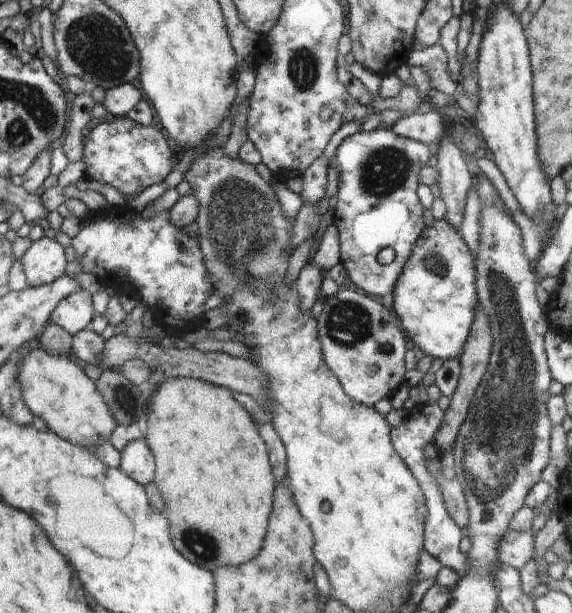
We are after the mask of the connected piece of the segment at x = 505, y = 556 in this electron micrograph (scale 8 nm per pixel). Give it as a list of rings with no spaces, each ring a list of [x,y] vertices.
[[[507,530],[499,539],[497,546],[498,556],[501,562],[520,570],[525,563],[535,557],[534,539],[535,532],[523,530]]]

